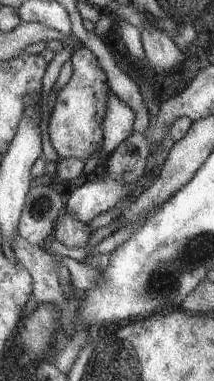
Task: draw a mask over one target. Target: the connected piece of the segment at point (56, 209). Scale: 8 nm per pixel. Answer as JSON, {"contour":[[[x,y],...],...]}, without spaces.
{"contour":[[[50,185],[30,188],[20,214],[20,236],[30,244],[40,246],[52,237],[64,208],[60,194]]]}

